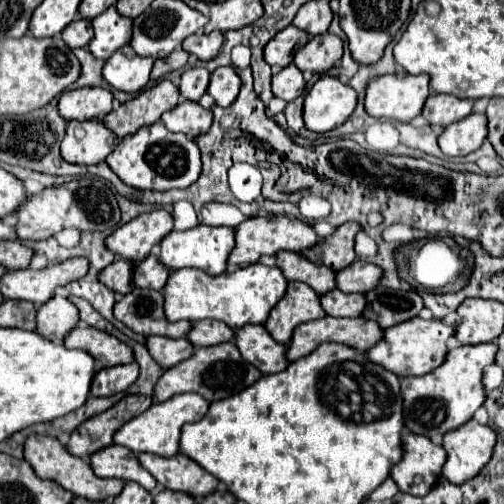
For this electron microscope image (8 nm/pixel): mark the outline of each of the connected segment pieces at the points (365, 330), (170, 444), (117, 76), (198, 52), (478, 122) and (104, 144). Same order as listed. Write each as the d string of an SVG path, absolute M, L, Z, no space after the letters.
M324 317L318 321L310 321L300 325L294 331L292 341L288 343L288 357L290 361L298 361L310 355L320 343L344 343L360 351L368 351L384 337L384 329L364 317L356 319L338 319L338 317Z
M184 393L178 397L172 397L170 401L164 403L154 403L146 413L130 419L126 425L122 425L122 429L118 429L118 433L114 435L114 443L116 445L124 445L134 453L156 453L156 455L176 455L178 449L178 439L180 439L180 429L184 423L196 423L200 421L206 413L208 413L210 403L198 395L198 393Z
M124 45L106 61L102 75L112 89L126 91L126 93L138 93L146 87L150 79L152 63L154 59L140 57L130 49L130 45Z
M212 31L210 35L194 33L194 35L186 37L186 41L182 43L182 49L196 55L200 61L210 61L220 53L222 43L224 43L222 31Z
M472 113L458 123L452 123L444 129L444 133L438 137L438 145L444 155L448 157L464 157L484 143L488 135L486 127L486 115Z
M100 119L90 121L70 121L66 127L66 137L62 139L60 153L68 163L94 165L102 163L116 145L116 137L110 129L102 125Z

